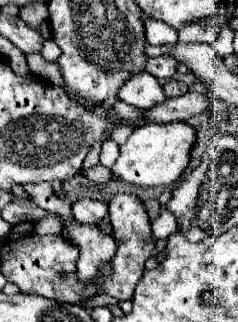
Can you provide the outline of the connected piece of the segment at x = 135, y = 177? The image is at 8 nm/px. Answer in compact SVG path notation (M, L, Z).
M185 122L143 124L133 130L129 140L121 146L117 162L111 166L113 176L139 186L173 184L189 164L189 150L195 142L195 128Z

